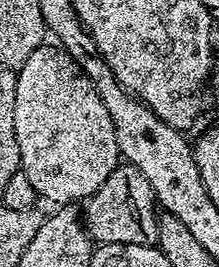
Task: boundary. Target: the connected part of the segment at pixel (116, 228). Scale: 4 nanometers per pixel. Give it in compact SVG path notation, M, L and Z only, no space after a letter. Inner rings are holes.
M119 163L100 183L100 187L84 202L84 224L90 240L98 245L158 244L158 217L154 192L135 165Z

